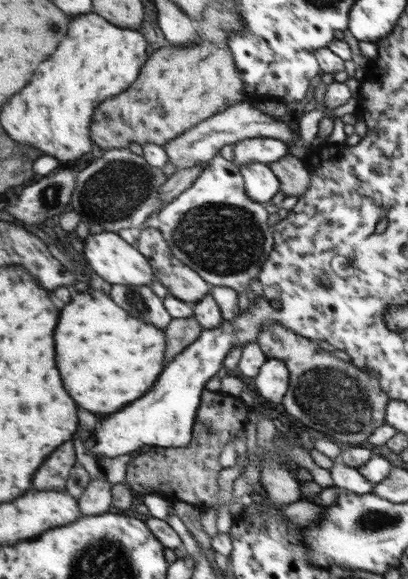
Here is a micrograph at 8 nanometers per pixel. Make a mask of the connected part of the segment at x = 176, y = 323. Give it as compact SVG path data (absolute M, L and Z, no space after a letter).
M193 314L183 319L171 318L164 328L164 334L168 336L168 362L190 345L202 329Z

